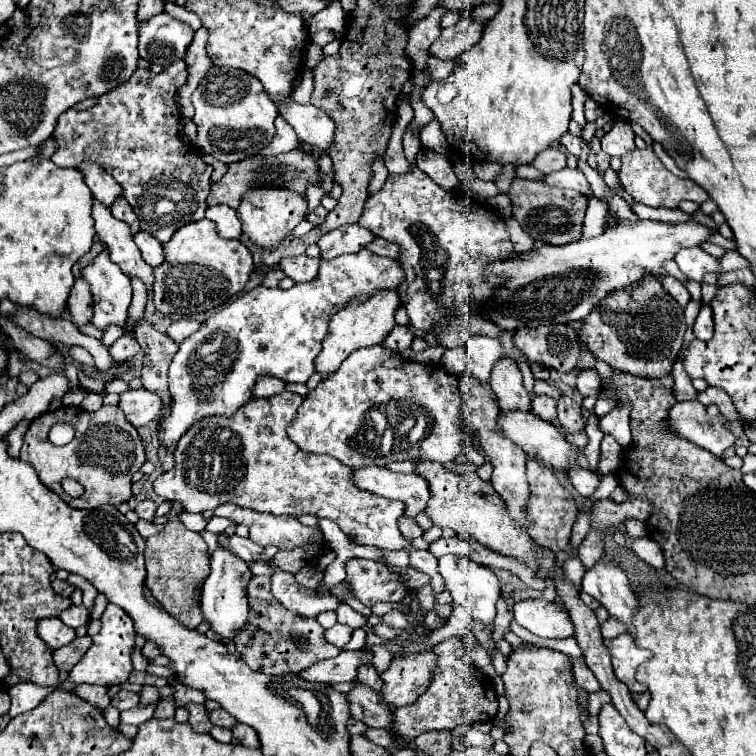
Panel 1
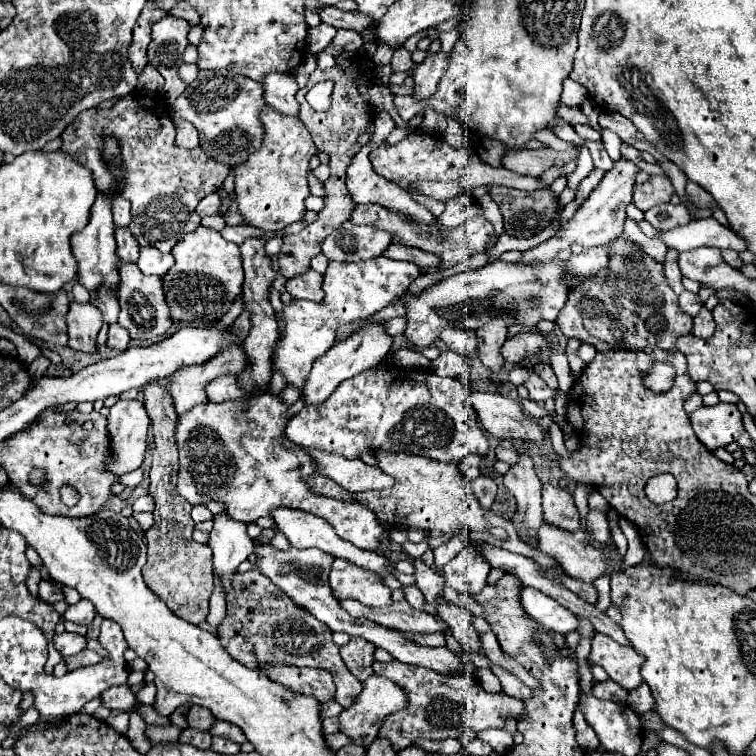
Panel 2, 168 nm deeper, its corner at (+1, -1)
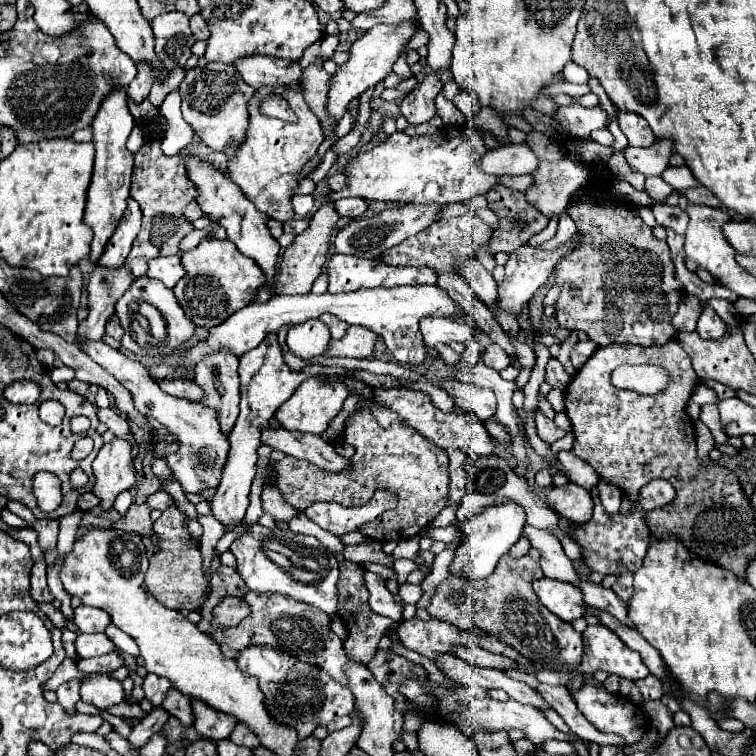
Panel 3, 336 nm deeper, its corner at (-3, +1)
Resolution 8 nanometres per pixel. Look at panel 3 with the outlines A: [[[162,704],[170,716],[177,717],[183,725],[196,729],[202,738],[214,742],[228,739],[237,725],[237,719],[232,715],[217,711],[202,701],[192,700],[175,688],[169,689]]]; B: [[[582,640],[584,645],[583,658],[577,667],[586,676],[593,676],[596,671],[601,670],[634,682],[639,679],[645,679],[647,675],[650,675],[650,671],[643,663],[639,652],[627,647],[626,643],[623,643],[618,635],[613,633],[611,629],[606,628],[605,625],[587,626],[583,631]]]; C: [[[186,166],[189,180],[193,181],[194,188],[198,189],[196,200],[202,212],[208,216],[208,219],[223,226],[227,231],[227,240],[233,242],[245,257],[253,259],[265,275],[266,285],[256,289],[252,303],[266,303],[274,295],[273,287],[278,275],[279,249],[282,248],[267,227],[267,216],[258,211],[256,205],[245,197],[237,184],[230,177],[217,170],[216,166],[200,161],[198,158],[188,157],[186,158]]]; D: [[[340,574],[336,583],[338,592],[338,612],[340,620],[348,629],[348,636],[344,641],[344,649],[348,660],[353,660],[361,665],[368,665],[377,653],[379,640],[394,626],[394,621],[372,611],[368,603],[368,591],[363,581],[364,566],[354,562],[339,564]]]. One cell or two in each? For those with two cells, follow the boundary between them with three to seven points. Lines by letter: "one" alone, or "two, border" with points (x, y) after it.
A: two, border (192, 700), (191, 705), (194, 714), (192, 726)
B: one
C: one
D: one

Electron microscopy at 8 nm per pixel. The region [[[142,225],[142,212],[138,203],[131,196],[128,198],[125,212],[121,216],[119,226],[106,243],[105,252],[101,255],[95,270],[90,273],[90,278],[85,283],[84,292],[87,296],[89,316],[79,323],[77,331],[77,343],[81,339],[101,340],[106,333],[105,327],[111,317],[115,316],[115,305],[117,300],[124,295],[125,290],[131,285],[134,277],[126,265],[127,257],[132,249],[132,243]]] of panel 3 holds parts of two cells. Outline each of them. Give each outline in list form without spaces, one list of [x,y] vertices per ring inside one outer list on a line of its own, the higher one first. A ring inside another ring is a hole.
[[[131,196],[128,198],[125,212],[121,216],[119,226],[106,243],[105,252],[98,265],[104,268],[117,268],[126,262],[132,243],[142,225],[142,212],[138,203]]]
[[[126,262],[117,268],[104,268],[97,264],[85,283],[89,316],[79,323],[77,343],[81,339],[101,340],[105,327],[115,316],[117,300],[124,295],[134,277]]]

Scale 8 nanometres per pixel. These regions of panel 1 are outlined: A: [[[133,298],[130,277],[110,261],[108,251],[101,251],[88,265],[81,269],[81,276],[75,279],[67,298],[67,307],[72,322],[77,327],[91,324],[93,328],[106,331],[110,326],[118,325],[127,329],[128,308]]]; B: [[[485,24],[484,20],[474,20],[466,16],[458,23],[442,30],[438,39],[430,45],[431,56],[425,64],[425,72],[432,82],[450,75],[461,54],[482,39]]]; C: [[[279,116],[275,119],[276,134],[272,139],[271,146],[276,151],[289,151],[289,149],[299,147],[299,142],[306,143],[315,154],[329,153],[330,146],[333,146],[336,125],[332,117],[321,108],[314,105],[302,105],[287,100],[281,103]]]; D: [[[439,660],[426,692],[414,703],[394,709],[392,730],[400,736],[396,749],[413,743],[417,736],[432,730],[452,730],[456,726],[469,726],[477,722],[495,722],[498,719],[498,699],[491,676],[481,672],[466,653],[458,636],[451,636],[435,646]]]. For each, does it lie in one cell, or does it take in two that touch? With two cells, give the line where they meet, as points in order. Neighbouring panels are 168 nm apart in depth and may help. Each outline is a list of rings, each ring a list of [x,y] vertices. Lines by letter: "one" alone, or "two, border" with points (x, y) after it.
A: two, border (81, 275), (88, 283), (92, 299), (92, 312), (89, 323)
B: two, border (431, 56), (437, 55), (443, 59), (458, 57)
C: two, border (279, 113), (291, 127), (299, 141)
D: one

